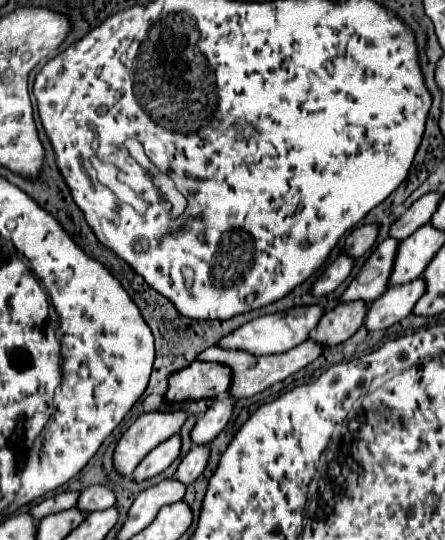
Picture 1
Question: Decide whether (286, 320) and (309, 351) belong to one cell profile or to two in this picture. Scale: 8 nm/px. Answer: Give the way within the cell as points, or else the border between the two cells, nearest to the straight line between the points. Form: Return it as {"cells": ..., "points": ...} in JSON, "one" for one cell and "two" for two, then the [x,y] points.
{"cells":"two","points":[[219,344],[224,348],[237,348],[248,351],[253,355],[263,356],[284,353],[310,340]]}

